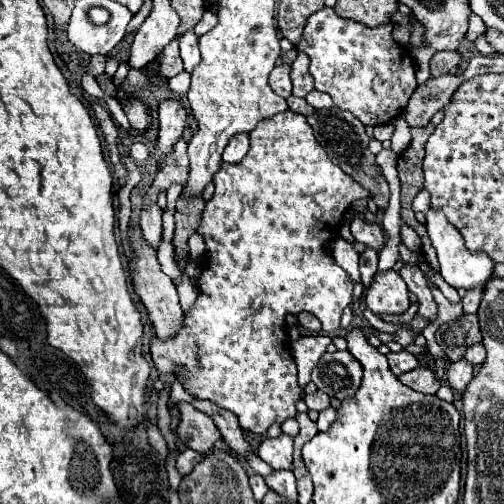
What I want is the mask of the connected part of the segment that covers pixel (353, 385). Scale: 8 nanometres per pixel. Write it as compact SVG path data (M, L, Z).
M348 351L324 353L318 365L312 369L312 381L330 397L352 397L362 381L362 367Z

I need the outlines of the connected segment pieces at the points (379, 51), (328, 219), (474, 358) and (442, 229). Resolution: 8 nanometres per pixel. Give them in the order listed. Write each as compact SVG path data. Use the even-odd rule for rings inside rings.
M324 7L308 19L296 49L310 57L316 89L328 93L340 109L350 111L364 125L380 125L398 117L416 89L412 57L404 45L394 41L392 25L372 29Z
M284 111L280 115L274 115L272 119L268 121L262 121L252 133L250 133L250 151L246 155L246 159L238 165L230 165L230 163L224 163L224 167L214 175L214 195L212 199L206 203L206 209L202 213L202 223L198 227L198 233L204 235L206 239L206 253L204 253L204 265L202 267L202 279L198 281L198 299L194 301L192 305L192 311L188 315L184 315L184 329L174 337L174 339L168 339L168 341L160 341L160 339L154 339L150 343L150 353L152 353L152 359L154 359L154 365L160 373L176 373L174 371L174 365L184 365L188 369L186 373L186 389L198 397L198 399L210 399L214 401L216 405L232 411L238 415L238 421L242 425L242 429L248 429L256 435L262 435L266 433L266 429L272 425L272 423L284 423L286 419L296 417L298 411L296 411L296 401L300 399L300 387L298 387L298 369L296 369L296 361L294 361L294 355L292 355L292 349L290 349L290 340L288 336L288 328L286 323L286 315L288 313L300 313L300 311L310 311L312 315L320 317L322 321L322 329L324 331L336 331L340 327L340 317L342 317L342 311L344 307L350 303L352 299L352 281L350 277L342 271L342 267L336 265L336 261L324 253L324 247L328 247L328 243L332 241L332 235L340 229L340 223L342 223L342 215L346 211L346 207L352 205L352 201L356 199L364 199L368 197L370 193L360 185L356 183L350 175L346 175L338 165L334 165L328 157L328 153L320 147L320 143L316 141L314 133L312 133L312 127L310 123L306 123L308 119L300 113L294 113L294 111Z
M478 343L474 347L468 347L468 351L464 355L464 359L468 359L468 363L472 363L472 365L484 363L484 357L486 357L486 351L484 351L484 345L482 343Z
M432 209L426 211L426 229L428 229L428 237L438 253L440 275L444 277L446 283L450 283L456 289L460 289L460 287L472 289L472 287L484 285L492 277L492 269L494 269L492 259L488 259L488 255L484 255L484 251L466 251L460 231L456 231L456 227L444 215L440 215Z

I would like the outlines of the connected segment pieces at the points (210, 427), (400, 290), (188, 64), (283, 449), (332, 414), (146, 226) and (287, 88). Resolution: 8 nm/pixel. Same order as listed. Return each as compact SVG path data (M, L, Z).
M178 403L176 407L180 413L180 421L176 425L178 439L186 447L206 455L214 447L214 443L220 439L216 425L208 415L194 409L190 403Z
M396 271L376 273L364 297L366 307L374 315L402 315L410 309L408 287Z
M194 31L180 35L180 55L184 61L184 71L190 73L192 69L198 67L200 51L198 51L198 37L194 35Z
M278 435L278 437L266 437L260 443L260 459L266 461L272 469L292 469L292 447L294 439L290 435Z
M328 407L328 409L324 409L324 411L320 411L320 417L318 417L318 421L316 421L316 425L318 425L318 431L328 431L328 427L336 421L336 409L334 407Z
M156 203L142 207L140 229L150 247L160 245L160 241L162 241L162 209Z
M278 63L272 73L270 73L270 87L274 89L274 93L278 93L280 97L290 97L292 95L292 79L290 79L290 65L286 63Z

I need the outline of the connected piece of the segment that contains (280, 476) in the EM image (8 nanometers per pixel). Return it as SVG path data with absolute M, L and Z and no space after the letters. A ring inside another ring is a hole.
M274 471L272 475L266 477L266 485L274 489L278 495L298 501L298 489L296 489L296 477L292 471Z

